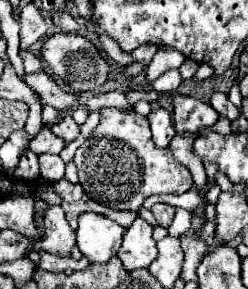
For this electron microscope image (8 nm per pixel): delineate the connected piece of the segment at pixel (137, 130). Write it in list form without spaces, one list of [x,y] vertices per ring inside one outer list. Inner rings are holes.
[[[102,108],[100,110],[100,124],[92,130],[90,138],[76,150],[74,164],[80,176],[80,186],[86,194],[90,194],[92,200],[96,200],[102,206],[114,208],[114,210],[132,210],[138,212],[142,202],[152,194],[184,194],[192,188],[192,174],[190,170],[180,164],[170,148],[156,148],[150,134],[150,124],[146,116],[140,116],[136,112],[122,112],[118,108]]]

